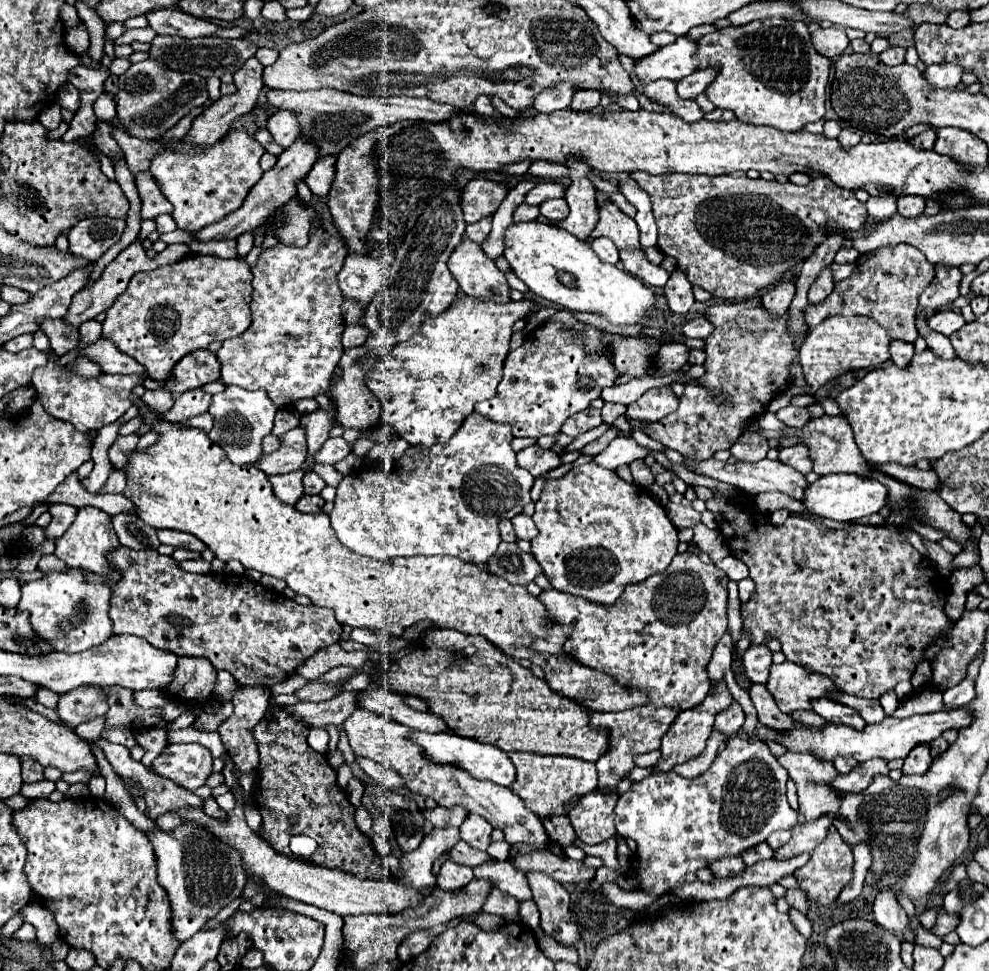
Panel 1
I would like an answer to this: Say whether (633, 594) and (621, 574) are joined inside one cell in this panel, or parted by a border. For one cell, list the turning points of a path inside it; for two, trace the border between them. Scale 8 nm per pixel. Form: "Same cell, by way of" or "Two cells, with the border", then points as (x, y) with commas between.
Two cells, with the border (553, 588), (562, 593), (585, 597), (588, 601), (593, 601), (594, 603), (611, 605), (628, 585), (645, 581), (652, 575), (665, 573), (677, 553)

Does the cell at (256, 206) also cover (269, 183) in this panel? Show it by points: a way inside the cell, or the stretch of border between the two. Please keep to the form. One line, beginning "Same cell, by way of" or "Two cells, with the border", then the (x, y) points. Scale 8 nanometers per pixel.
Same cell, by way of (263, 194)

